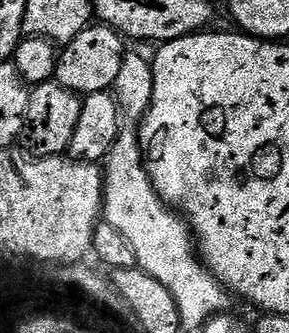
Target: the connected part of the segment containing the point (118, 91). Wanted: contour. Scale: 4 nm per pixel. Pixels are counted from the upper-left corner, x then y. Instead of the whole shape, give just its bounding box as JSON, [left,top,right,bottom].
[103,52,229,316]

